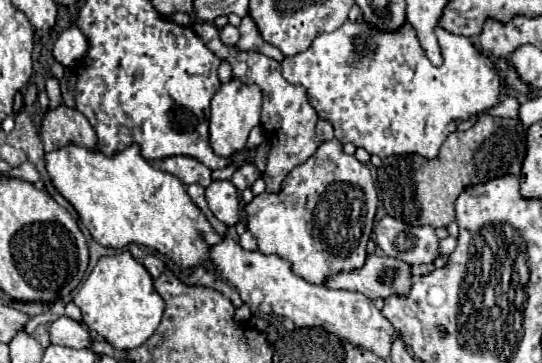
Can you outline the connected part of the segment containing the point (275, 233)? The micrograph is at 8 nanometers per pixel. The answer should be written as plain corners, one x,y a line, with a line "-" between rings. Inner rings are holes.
340,140
322,142
308,162
294,168
282,182
282,190
278,194
260,194
246,206
248,212
248,230
258,242
258,250
266,256
276,254
282,260
292,264
292,270
308,280
310,284
322,286
328,276
336,272
350,272
352,268
360,268
366,260
366,244
370,240
374,228
374,216
378,208
378,192
372,180
372,174
366,164
362,164
354,154
346,154
342,150

